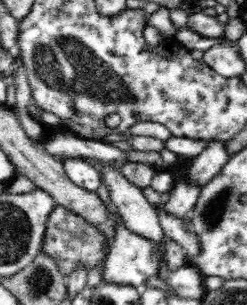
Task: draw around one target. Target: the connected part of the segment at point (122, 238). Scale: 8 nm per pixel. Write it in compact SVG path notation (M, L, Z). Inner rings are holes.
M100 173L100 181L98 189L96 189L96 196L102 202L104 207L112 216L114 216L115 234L109 245L109 251L103 261L102 278L108 285L121 285L122 287L133 287L134 289L142 289L146 281L157 276L159 264L159 245L151 243L147 239L132 233L119 217L117 208L113 205L110 198L109 185L105 174Z

